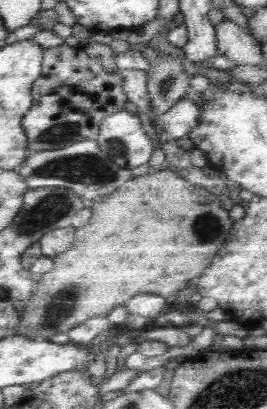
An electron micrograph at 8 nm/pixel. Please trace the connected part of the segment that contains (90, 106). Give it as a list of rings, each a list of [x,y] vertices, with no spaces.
[[[63,44],[47,49],[43,66],[41,78],[33,83],[30,90],[30,109],[20,120],[27,155],[43,150],[59,150],[87,138],[95,139],[100,120],[106,114],[123,109],[126,96],[122,93],[121,81],[107,74],[80,48],[70,48]]]

